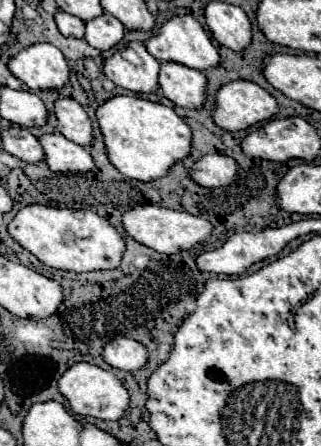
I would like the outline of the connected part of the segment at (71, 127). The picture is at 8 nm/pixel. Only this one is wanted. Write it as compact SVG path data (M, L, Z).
M59 99L55 103L55 113L57 113L57 129L63 133L69 141L81 145L81 147L91 147L93 143L93 125L85 109L73 101L73 99Z

